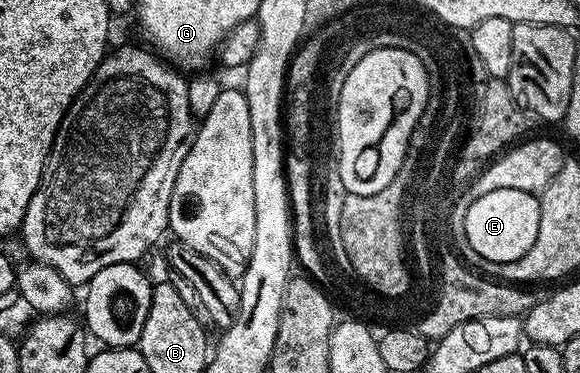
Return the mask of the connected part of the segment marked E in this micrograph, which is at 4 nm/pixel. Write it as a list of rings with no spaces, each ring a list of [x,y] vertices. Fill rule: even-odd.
[[[491,190],[475,202],[471,202],[466,216],[466,234],[472,249],[484,259],[499,264],[515,262],[531,250],[539,234],[539,210],[541,201],[532,192],[523,190]]]

